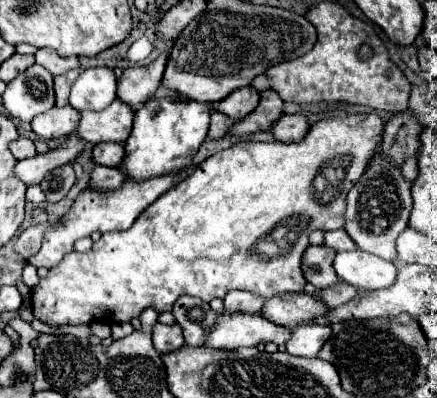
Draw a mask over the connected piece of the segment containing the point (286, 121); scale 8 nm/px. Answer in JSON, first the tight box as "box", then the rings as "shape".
{"box":[272,115,310,143],"shape":[[[282,115],[282,119],[272,127],[272,133],[278,141],[298,143],[302,137],[306,137],[308,129],[310,123],[306,115]]]}

